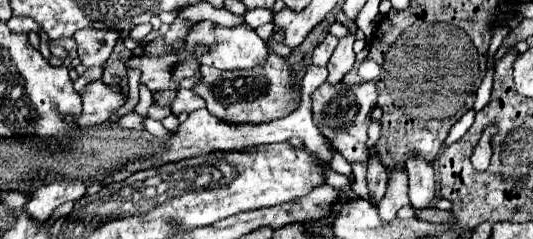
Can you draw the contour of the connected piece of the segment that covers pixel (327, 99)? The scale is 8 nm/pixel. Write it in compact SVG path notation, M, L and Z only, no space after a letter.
M324 82L314 90L312 94L312 106L314 106L314 122L322 136L328 138L328 142L334 146L336 152L340 152L350 164L352 162L362 162L366 166L366 160L370 160L368 154L368 136L366 128L370 122L370 112L376 108L376 84L374 82L364 82L360 86L346 86L344 82L330 86Z

